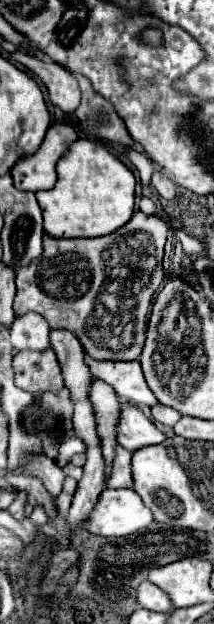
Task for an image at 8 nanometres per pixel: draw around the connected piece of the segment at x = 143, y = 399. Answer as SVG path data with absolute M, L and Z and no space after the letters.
M86 357L86 363L94 377L106 381L122 401L132 401L138 405L154 407L158 399L150 393L150 387L144 381L142 367L138 361L94 361Z

